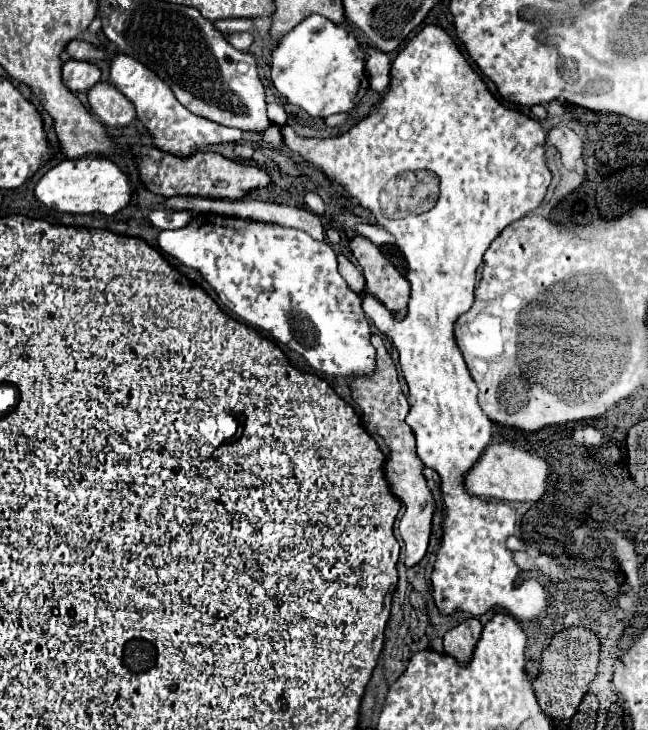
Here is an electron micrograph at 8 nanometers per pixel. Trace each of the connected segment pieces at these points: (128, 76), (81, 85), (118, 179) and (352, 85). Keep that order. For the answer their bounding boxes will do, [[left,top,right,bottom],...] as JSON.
[[111,54,245,156],[63,60,101,92],[35,158,133,214],[271,14,369,118]]

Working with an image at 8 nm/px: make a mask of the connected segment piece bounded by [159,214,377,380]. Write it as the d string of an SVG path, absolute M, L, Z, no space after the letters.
M197 214L185 228L163 230L159 234L159 246L185 266L199 270L235 318L285 344L289 350L303 356L317 372L327 376L343 376L347 380L371 376L375 372L377 350L371 346L371 320L361 306L361 294L351 290L339 274L335 250L327 242L313 240L301 230L277 224L217 214Z

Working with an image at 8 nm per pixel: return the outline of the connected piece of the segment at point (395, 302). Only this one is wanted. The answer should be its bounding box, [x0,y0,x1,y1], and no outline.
[351,236,409,312]

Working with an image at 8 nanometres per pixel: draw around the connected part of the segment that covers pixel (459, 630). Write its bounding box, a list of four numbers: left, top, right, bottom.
[443,618,483,662]

